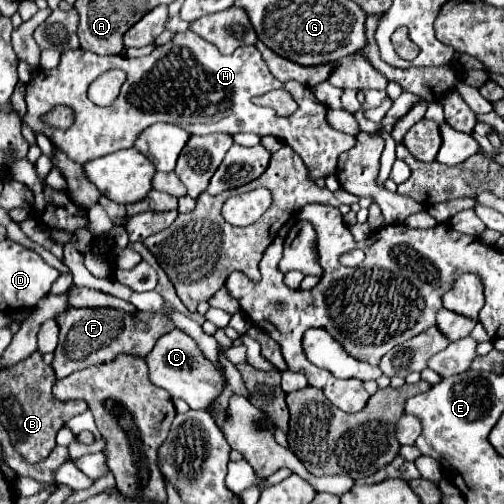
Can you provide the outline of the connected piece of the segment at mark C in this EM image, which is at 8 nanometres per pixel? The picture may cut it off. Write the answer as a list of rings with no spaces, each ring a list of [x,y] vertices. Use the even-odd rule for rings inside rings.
[[[177,328],[167,332],[165,336],[161,336],[157,340],[155,348],[149,352],[149,356],[145,356],[145,362],[147,362],[147,368],[149,368],[151,382],[159,388],[165,388],[171,394],[173,400],[175,398],[185,400],[193,410],[207,408],[211,404],[211,400],[215,400],[223,390],[221,374],[203,356],[197,342]]]

